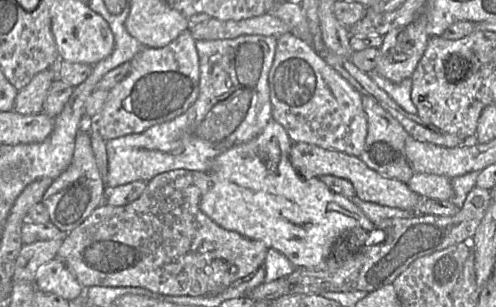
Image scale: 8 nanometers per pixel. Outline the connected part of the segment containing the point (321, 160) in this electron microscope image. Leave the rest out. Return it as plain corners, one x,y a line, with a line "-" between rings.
299,142
293,143
289,158
294,169
303,178
310,179
323,175
332,175
350,181
354,186
355,196
363,201
402,210
411,210
421,198
425,198
413,192
406,183
383,177
378,172
369,168
359,157
354,157
343,152

